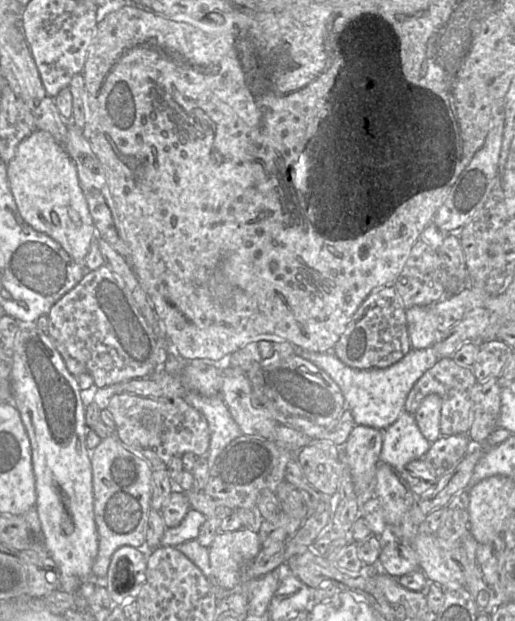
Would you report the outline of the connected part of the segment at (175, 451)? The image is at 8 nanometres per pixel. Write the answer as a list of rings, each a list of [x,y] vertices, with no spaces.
[[[123,392],[114,395],[106,409],[116,424],[117,437],[146,459],[153,470],[167,469],[174,456],[183,456],[187,452],[202,456],[209,450],[208,422],[184,398],[149,398]]]

